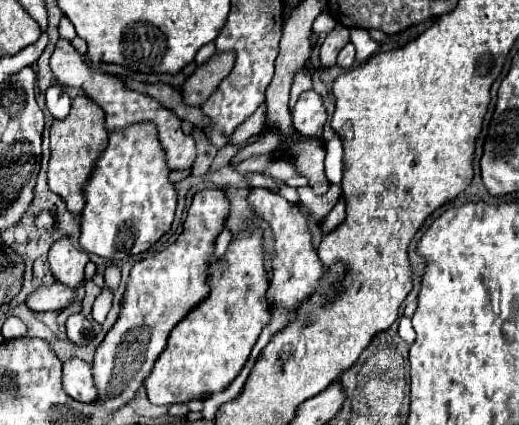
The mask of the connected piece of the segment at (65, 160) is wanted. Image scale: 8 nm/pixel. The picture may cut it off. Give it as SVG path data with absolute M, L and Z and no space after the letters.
M78 95L72 101L72 109L66 119L54 119L50 127L50 163L48 163L48 185L50 191L62 197L70 213L82 213L84 193L82 187L90 177L94 161L100 151L108 145L108 133L104 129L104 111L86 95Z

